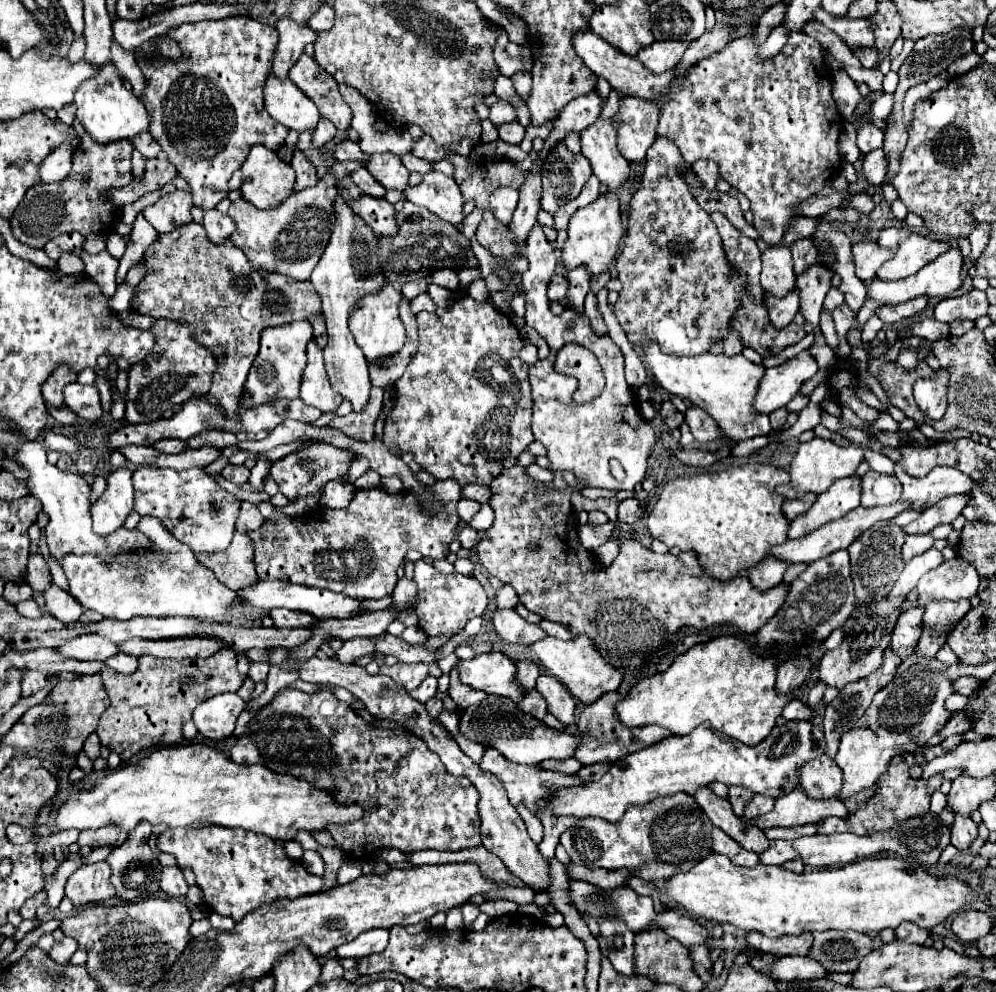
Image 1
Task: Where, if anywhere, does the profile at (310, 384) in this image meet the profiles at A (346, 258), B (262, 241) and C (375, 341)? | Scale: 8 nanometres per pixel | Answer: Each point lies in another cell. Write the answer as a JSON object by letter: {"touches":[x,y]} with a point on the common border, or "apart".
{"A":{"touches":[328,376]},"B":"apart","C":"apart"}

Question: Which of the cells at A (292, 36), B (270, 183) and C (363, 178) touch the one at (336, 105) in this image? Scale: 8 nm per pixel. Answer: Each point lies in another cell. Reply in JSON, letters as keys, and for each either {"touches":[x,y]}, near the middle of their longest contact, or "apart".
{"A":{"touches":[295,63]},"B":"apart","C":"apart"}

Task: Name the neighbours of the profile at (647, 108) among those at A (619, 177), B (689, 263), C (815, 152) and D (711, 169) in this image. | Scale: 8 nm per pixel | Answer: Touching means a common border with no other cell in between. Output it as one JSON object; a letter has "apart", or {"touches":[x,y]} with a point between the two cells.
{"A":{"touches":[616,142]},"B":{"touches":[649,148]},"C":{"touches":[650,100]},"D":"apart"}

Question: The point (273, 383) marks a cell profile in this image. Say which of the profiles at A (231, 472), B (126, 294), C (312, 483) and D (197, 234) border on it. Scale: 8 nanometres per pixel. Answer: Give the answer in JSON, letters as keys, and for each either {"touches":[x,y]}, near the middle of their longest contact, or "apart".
{"A":"apart","B":"apart","C":"apart","D":{"touches":[259,346]}}

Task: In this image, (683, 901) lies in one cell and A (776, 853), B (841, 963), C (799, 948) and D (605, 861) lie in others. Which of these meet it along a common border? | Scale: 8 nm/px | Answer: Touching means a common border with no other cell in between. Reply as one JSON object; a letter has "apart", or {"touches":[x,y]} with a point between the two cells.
{"A":{"touches":[770,865]},"B":{"touches":[844,930]},"C":{"touches":[781,935]},"D":{"touches":[690,868]}}

